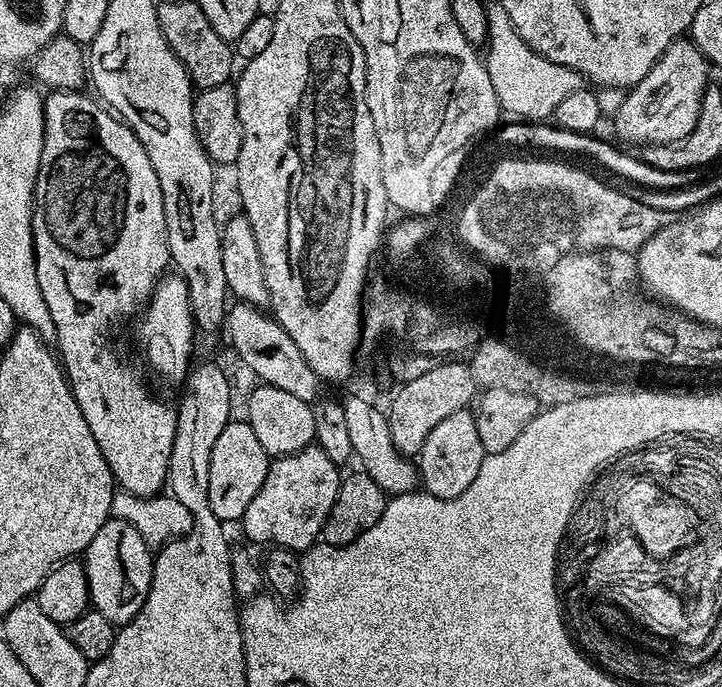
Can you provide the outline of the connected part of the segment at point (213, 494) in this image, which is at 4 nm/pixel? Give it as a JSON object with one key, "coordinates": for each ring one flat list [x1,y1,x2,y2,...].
{"coordinates":[[247,419,229,420,226,430,222,430,214,442,214,454,210,454,207,511,221,522,243,521,246,506,250,506,254,494,262,490,262,482,266,482,269,463,269,454,262,450,262,442,258,442]]}

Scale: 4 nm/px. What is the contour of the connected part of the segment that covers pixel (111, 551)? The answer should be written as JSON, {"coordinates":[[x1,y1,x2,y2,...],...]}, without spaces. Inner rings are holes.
{"coordinates":[[110,518,94,534,94,542,82,553,82,563,88,579,88,599,91,607,117,626,128,624,142,610,152,589,153,549,142,542,142,534,130,522]]}

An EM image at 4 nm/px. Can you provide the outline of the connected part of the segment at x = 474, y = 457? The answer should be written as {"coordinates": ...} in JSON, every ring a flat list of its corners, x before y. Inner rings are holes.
{"coordinates":[[471,411,455,412,450,414,450,418,442,418,418,453,418,471,423,491,443,500,458,498,458,494,462,494,462,490,466,490,466,486,478,478,485,455,482,438,478,438,476,417]]}

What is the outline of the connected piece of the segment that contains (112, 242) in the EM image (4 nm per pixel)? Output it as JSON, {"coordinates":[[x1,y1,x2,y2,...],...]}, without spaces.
{"coordinates":[[52,90,44,96,44,145,42,158,38,166,34,207,32,209,32,241,36,251,36,273,38,286,42,290,42,298,46,302,46,310,50,310,50,318,56,331,55,345,62,359,62,367,72,387,74,398,78,402,78,410,86,418,86,426,90,426,90,434,94,434,94,442,98,442,98,450,102,450,102,458,106,458,106,466,110,466,112,479,123,491,135,496,158,496,165,491,170,466,170,454,174,446,176,433,176,408,166,401,159,400,144,385,140,372,132,364,127,364,112,349,112,320,124,320,127,316,135,317,152,299,152,292,160,277,169,271,172,255,166,238,166,210,162,206,162,186,158,182,158,174,154,174,154,166,150,166,150,158,146,158,146,150,142,142,133,134,132,129,117,118,99,99,91,95,83,96,80,90]]}

